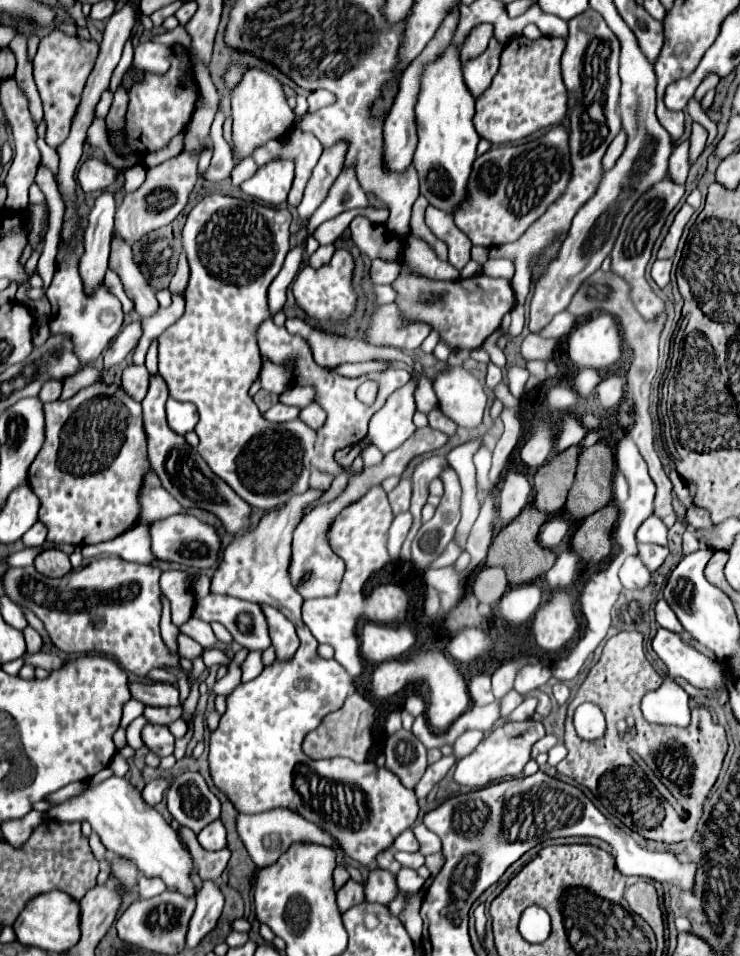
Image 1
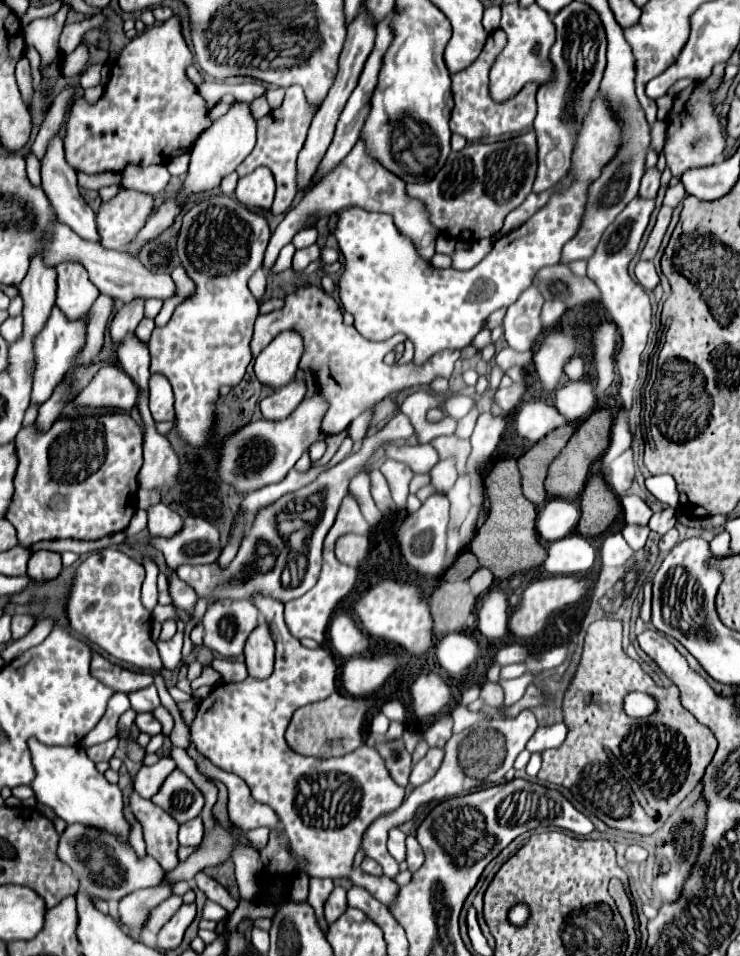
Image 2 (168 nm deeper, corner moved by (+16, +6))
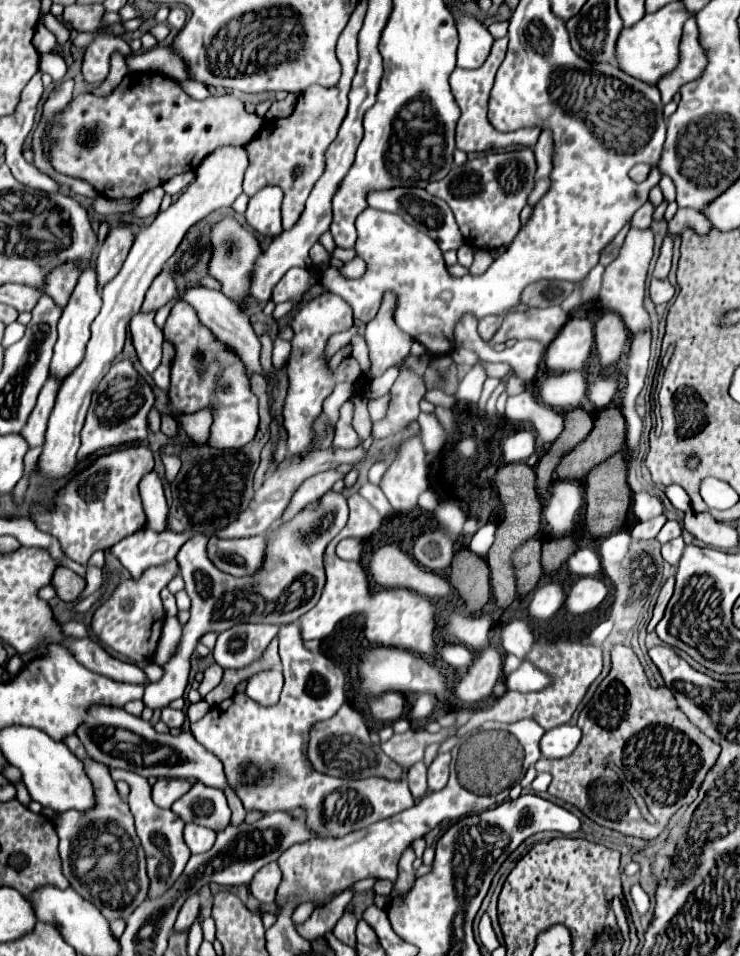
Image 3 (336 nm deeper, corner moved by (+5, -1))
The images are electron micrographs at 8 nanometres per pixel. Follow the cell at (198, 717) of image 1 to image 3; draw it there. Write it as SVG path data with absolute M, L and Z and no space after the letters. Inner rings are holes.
M157 780L153 786L153 802L159 808L171 808L171 804L187 794L191 786L191 780Z

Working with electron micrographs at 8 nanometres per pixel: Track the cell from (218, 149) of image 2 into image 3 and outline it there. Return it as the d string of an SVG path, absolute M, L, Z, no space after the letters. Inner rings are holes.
M227 146L227 148L217 148L211 152L203 164L197 168L197 178L185 188L185 192L171 204L165 212L159 212L157 218L153 220L151 226L143 228L137 236L135 242L129 250L129 256L121 268L121 272L103 288L101 298L103 306L101 312L97 314L91 330L93 336L87 344L87 360L61 384L55 400L55 408L49 416L47 432L45 432L45 444L37 462L37 472L47 478L49 482L57 482L63 478L69 478L71 472L77 466L77 450L81 446L79 432L83 428L83 420L87 414L87 408L91 404L91 396L97 388L97 384L103 380L107 374L109 366L115 362L115 358L121 354L123 344L125 344L125 334L127 334L127 324L131 316L135 316L143 304L145 292L151 286L151 280L163 270L165 262L173 256L177 246L181 244L183 236L187 230L203 220L207 214L219 208L229 208L235 198L243 192L241 182L243 182L243 172L247 168L247 152L243 146Z

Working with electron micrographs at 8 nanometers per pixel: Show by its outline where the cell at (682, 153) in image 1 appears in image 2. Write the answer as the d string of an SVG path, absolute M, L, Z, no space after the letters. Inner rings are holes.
M654 165L650 167L644 177L642 177L642 185L640 185L640 195L642 197L656 197L658 189L660 189L660 169Z

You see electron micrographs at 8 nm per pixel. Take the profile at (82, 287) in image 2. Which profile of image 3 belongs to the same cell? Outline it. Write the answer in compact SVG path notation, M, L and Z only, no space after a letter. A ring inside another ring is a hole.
M87 268L81 278L79 278L79 284L75 286L75 292L71 294L71 300L69 304L63 308L63 314L59 318L59 324L57 324L57 332L59 332L59 338L57 338L57 344L55 344L55 352L53 352L53 360L51 360L51 368L49 368L49 376L63 382L85 358L85 348L87 348L87 342L89 342L89 336L91 336L91 322L95 320L95 316L99 314L99 304L101 304L101 294L97 290L97 276L95 270Z

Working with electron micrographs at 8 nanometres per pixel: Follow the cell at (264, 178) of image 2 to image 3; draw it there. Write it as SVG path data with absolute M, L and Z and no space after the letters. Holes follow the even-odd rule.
M275 186L259 190L247 206L245 222L263 236L279 236L283 232L281 228L281 200L283 192Z

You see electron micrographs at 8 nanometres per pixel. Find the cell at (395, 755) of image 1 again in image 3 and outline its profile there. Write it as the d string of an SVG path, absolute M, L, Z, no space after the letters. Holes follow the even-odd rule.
M423 762L415 764L411 770L409 770L409 776L407 776L407 782L409 782L409 788L411 788L411 794L415 800L423 798L427 794L427 766Z

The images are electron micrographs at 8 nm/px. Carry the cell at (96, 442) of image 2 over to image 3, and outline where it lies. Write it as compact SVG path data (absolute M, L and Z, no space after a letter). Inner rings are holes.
M145 444L127 446L97 458L89 468L77 470L65 488L59 490L57 508L53 512L41 506L33 508L33 522L39 530L49 532L61 544L67 558L87 564L93 552L107 550L131 532L145 526L145 512L139 496L139 480L153 470L153 454Z

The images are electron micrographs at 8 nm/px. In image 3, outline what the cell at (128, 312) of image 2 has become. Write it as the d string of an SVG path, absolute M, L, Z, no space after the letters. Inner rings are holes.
M163 270L151 284L151 288L147 290L147 296L145 296L145 302L141 306L143 312L149 312L149 310L159 310L163 304L167 304L173 296L177 296L177 288L175 288L175 278L173 278L173 272L171 270Z

